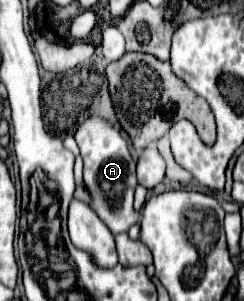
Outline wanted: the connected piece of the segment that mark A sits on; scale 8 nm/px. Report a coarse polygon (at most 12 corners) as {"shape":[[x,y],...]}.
{"shape":[[103,118],[63,140],[113,234],[139,222],[129,144]]}

